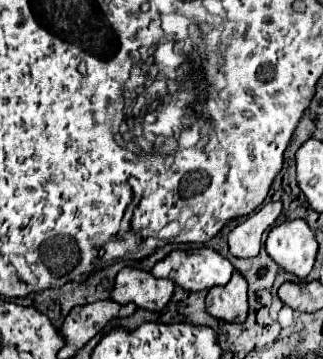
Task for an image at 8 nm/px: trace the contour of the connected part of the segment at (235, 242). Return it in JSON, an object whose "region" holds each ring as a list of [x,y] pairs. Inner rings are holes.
{"region":[[[281,200],[263,204],[257,212],[247,216],[237,224],[229,234],[229,252],[239,258],[251,258],[259,254],[263,232],[277,220],[281,214]]]}

